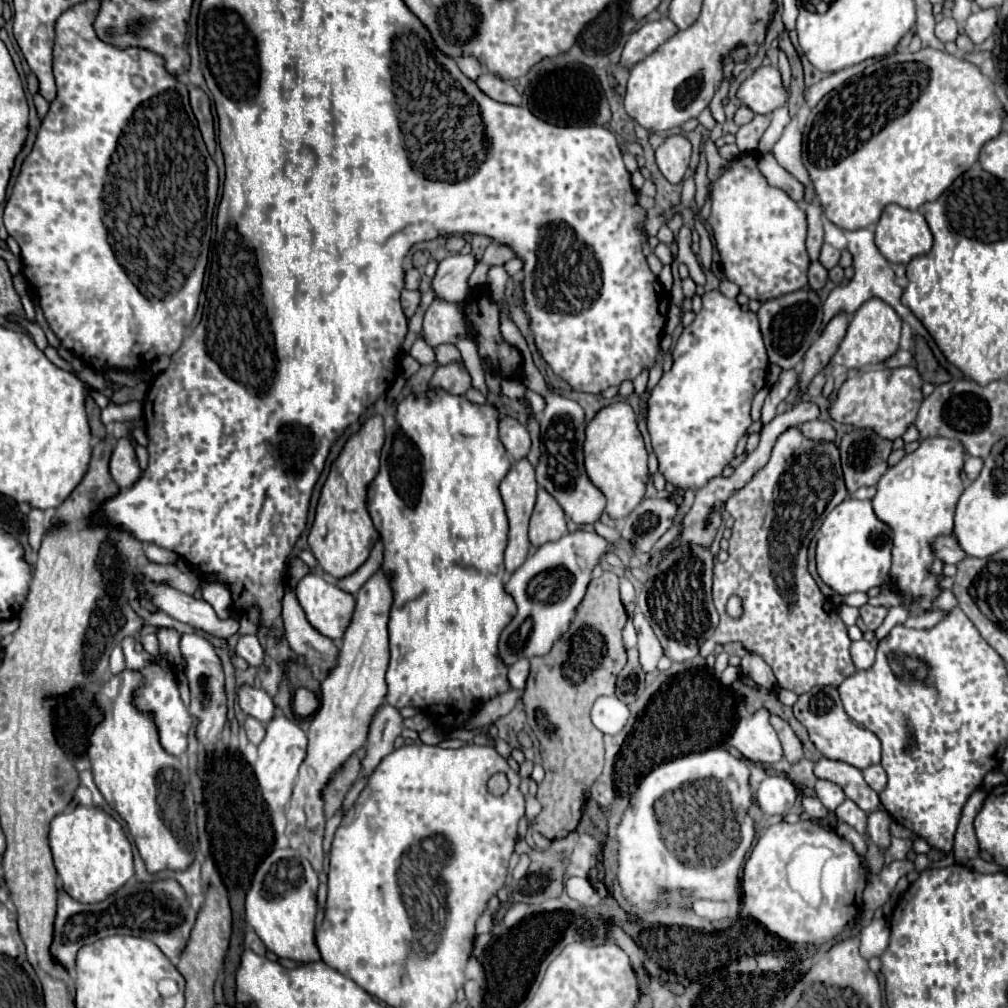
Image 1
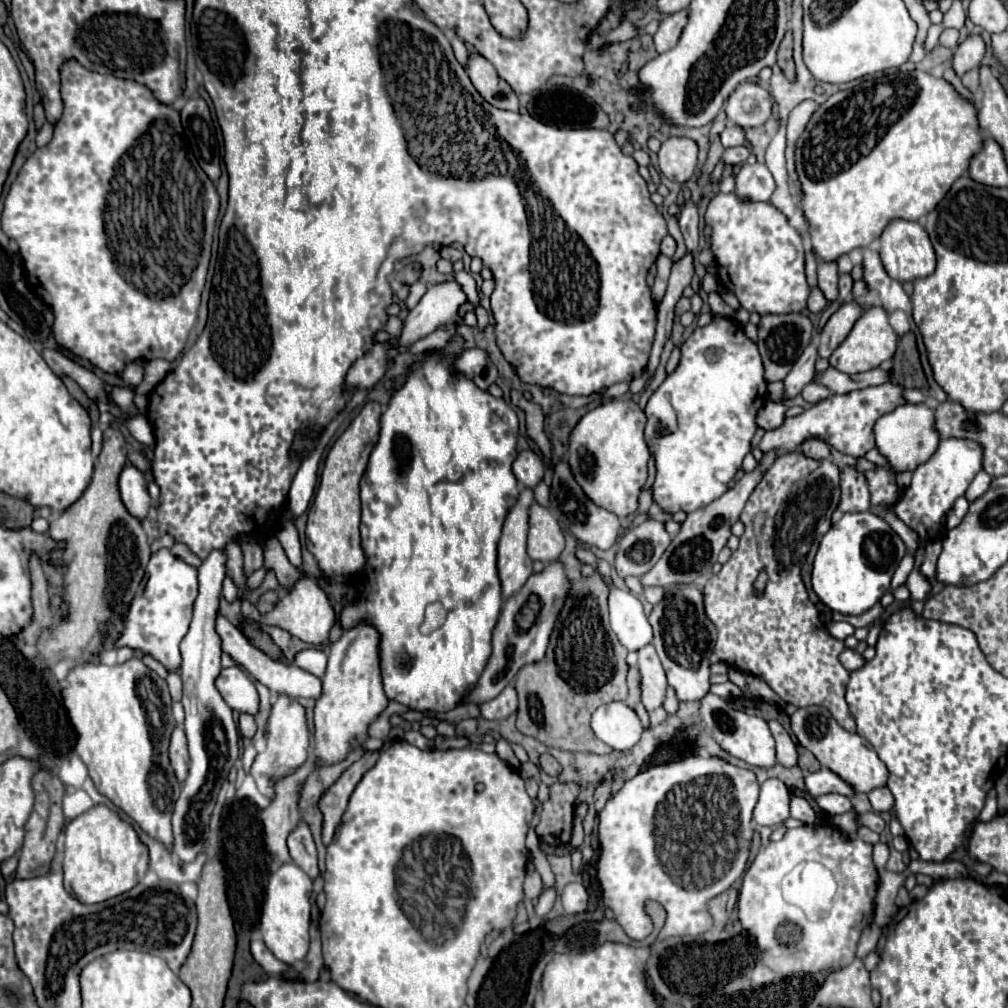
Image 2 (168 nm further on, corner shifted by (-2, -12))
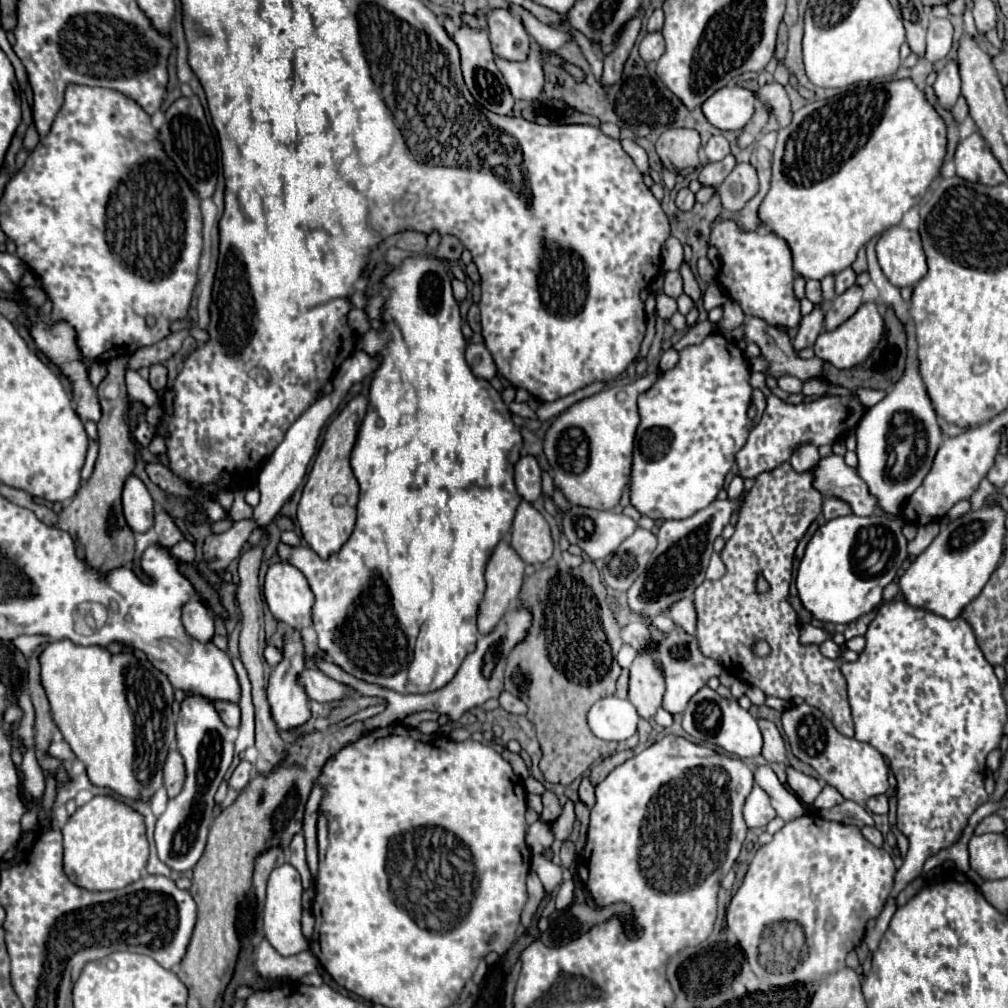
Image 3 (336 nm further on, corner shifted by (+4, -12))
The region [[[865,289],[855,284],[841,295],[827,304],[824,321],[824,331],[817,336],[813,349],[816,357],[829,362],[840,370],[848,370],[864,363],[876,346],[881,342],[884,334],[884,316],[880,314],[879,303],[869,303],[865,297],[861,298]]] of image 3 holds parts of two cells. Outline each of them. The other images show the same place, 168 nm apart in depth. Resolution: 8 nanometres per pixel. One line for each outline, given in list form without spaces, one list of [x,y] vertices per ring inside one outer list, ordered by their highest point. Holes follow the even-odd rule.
[[[855,284],[853,287],[845,290],[841,295],[836,294],[835,298],[827,304],[825,312],[824,330],[831,331],[849,319],[861,306],[865,297],[861,298],[865,289]]]
[[[869,300],[857,308],[849,319],[841,323],[839,327],[831,331],[824,330],[817,336],[813,349],[816,357],[824,362],[829,362],[833,367],[840,370],[848,370],[856,367],[859,363],[864,363],[869,358],[876,346],[881,342],[884,334],[884,316],[878,310],[879,303],[869,303]]]

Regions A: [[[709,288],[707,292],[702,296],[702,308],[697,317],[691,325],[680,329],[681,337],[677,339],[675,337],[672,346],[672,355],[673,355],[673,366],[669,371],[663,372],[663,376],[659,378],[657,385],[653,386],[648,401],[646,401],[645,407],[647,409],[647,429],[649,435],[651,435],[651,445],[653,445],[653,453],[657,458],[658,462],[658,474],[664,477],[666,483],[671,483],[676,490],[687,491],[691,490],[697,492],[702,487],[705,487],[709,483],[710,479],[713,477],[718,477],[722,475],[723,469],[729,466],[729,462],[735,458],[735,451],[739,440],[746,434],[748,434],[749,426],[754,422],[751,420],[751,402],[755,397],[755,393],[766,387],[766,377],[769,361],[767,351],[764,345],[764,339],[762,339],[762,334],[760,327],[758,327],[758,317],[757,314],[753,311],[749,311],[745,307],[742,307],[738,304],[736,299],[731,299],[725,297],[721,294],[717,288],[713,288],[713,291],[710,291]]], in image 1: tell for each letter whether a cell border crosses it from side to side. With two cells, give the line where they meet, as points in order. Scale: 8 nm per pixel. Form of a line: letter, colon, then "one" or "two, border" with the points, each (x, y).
A: one

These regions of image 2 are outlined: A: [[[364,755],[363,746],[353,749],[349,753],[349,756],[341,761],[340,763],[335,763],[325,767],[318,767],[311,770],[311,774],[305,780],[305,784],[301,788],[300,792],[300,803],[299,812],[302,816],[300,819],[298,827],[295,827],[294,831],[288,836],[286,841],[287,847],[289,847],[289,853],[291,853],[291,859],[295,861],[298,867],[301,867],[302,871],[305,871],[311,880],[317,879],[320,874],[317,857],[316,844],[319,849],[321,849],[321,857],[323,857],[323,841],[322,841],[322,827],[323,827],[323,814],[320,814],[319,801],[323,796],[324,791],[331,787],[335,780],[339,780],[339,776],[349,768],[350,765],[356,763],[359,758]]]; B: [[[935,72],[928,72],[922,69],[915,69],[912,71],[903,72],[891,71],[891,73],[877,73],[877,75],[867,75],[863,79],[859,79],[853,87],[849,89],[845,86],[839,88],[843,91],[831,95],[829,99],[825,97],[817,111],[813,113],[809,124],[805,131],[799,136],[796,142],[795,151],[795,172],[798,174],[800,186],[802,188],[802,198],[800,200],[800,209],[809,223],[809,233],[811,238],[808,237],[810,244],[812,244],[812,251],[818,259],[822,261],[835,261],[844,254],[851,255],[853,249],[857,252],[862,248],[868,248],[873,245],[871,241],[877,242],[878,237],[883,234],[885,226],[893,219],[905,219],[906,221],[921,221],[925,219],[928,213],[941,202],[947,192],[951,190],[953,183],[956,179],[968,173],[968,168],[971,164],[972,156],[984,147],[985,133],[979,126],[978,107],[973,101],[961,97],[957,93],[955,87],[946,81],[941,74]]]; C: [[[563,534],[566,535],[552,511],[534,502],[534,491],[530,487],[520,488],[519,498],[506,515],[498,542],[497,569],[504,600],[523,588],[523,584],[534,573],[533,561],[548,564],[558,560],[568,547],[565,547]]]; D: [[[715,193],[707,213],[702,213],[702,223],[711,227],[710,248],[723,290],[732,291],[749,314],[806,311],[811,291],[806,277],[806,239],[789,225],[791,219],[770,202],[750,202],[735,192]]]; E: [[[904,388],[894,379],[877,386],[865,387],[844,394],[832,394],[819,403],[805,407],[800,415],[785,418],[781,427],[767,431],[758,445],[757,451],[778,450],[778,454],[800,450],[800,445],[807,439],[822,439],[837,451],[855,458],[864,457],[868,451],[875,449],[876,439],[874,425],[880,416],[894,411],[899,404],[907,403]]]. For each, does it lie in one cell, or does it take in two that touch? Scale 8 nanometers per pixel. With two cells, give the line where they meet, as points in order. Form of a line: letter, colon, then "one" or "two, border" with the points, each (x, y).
A: two, border (302, 819), (310, 828), (315, 842)
B: one
C: two, border (534, 502), (528, 510), (526, 539), (526, 553), (533, 560)
D: one
E: one

